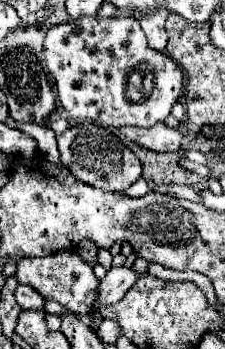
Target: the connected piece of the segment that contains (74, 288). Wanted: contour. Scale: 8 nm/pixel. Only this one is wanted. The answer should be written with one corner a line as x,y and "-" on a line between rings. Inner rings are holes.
58,251
48,257
22,259
16,267
18,283
26,283
34,287
44,299
52,299
64,307
68,307
76,315
90,315
94,309
94,299
98,297
98,277
92,271
92,265
80,259
76,251

